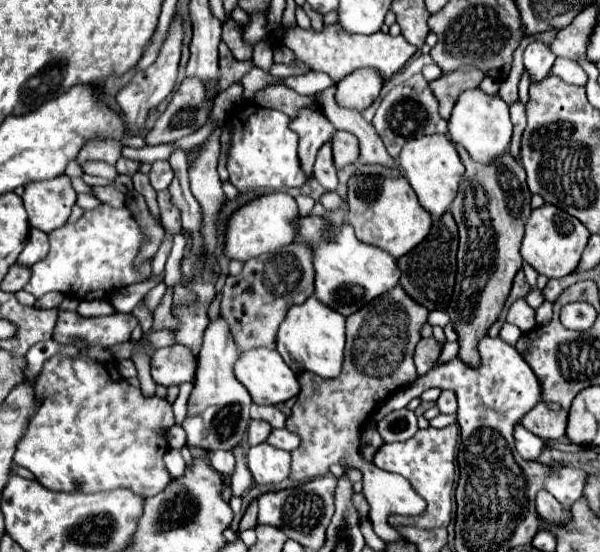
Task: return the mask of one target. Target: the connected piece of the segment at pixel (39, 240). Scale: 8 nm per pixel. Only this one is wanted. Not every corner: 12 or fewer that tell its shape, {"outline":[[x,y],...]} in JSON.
{"outline":[[30,229],[16,263],[30,269],[50,249],[48,235]]}

